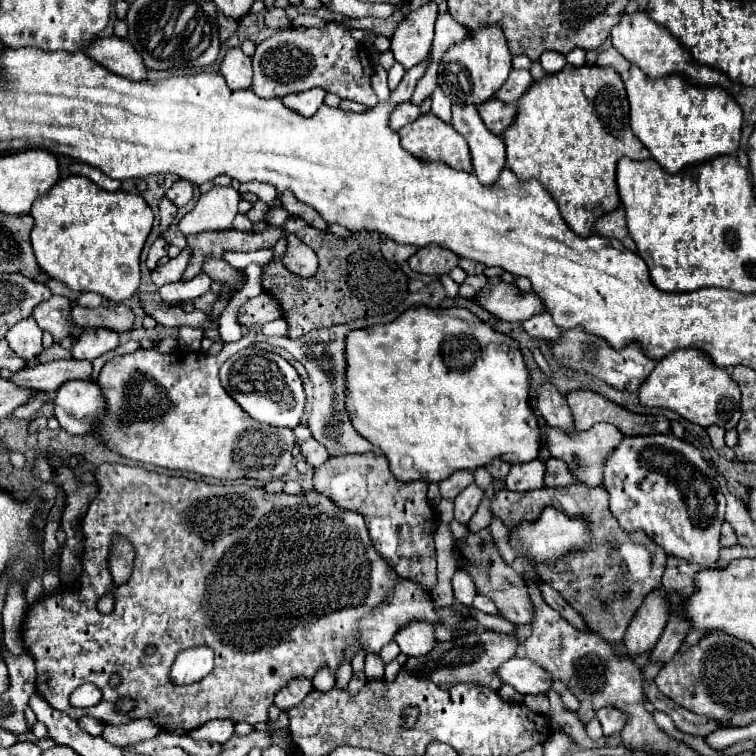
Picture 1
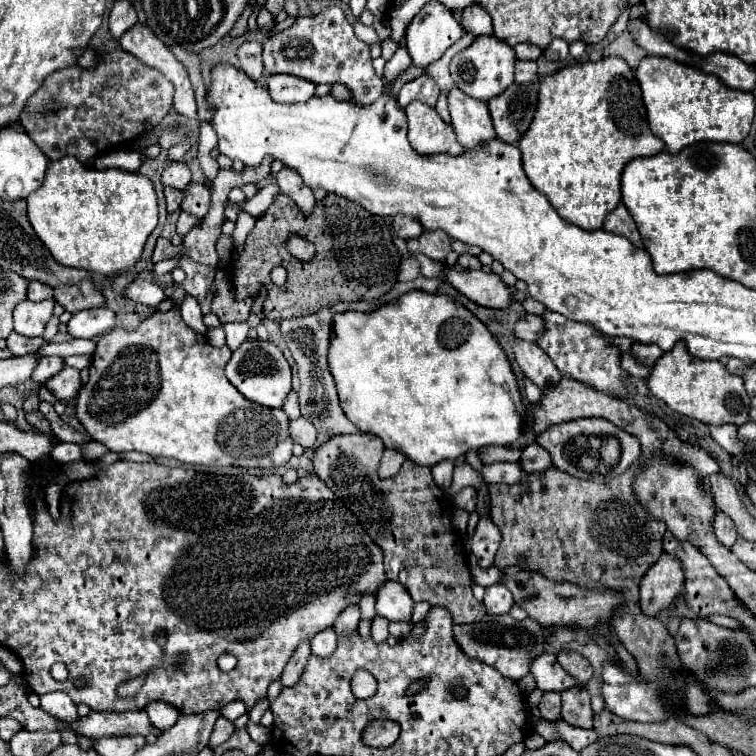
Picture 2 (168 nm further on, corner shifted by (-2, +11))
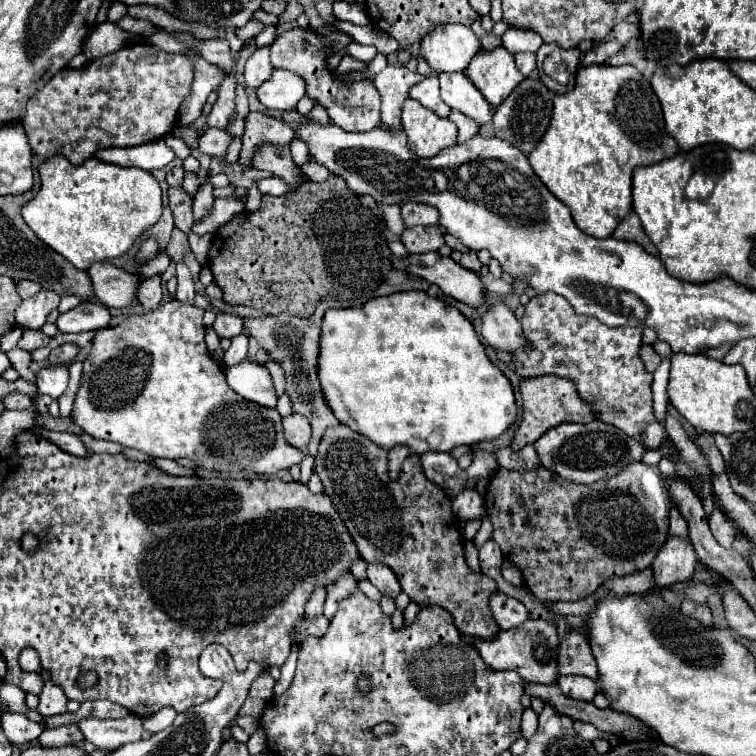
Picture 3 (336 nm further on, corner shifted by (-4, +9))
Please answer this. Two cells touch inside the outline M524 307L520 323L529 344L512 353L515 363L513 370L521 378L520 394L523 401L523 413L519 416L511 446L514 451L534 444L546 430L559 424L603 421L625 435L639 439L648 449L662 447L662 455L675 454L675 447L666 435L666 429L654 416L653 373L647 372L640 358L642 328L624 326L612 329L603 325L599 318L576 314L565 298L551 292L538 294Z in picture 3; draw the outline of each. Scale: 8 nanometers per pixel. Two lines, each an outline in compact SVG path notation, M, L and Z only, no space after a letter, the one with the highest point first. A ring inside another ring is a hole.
M551 292L538 294L524 307L525 312L520 323L529 344L512 353L515 363L513 370L521 379L546 375L567 377L577 384L579 395L585 398L585 401L595 403L600 421L612 424L631 438L639 439L648 449L662 447L662 455L675 454L675 447L666 435L666 429L654 416L653 373L647 372L640 358L642 328L624 326L612 329L603 325L599 318L576 314L565 298Z
M546 375L521 379L520 392L523 401L523 413L519 416L518 427L512 441L511 447L514 451L534 444L546 430L559 426L559 424L585 424L600 421L595 403L585 401L585 398L579 395L577 384L567 377L560 378L555 375Z

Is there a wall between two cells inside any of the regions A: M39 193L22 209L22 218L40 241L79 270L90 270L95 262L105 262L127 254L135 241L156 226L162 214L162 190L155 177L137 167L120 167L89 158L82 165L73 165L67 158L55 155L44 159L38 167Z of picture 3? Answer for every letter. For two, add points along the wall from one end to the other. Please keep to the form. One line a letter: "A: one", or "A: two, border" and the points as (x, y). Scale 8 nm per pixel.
A: one

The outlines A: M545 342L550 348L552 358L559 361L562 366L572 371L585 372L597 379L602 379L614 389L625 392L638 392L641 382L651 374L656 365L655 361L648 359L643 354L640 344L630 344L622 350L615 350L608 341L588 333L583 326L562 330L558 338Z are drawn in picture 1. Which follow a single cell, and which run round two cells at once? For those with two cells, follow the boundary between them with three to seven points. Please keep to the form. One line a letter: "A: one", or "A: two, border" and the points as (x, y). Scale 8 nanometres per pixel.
A: one

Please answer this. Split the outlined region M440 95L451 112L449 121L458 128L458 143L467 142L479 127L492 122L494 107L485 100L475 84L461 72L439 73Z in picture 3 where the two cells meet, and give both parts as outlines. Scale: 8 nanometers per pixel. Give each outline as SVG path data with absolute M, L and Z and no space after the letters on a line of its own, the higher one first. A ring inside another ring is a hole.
M439 73L438 78L440 95L445 104L471 118L479 127L492 122L494 107L491 107L465 74Z
M451 109L448 119L457 125L458 143L467 142L467 140L474 138L479 132L480 128L476 125L475 121L472 121L468 116L464 116L464 114L461 114L458 110Z

